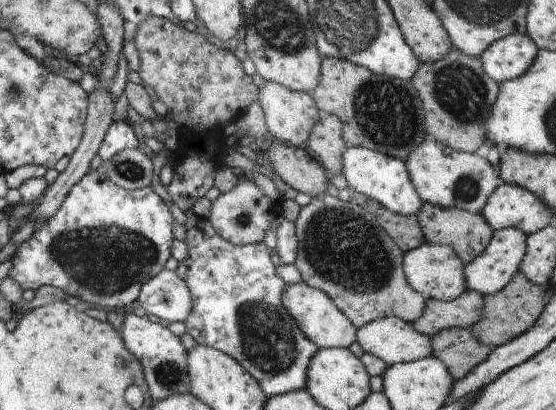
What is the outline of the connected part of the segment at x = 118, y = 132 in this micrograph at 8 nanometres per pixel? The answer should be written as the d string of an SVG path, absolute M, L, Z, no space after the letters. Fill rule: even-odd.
M115 121L109 126L101 146L99 146L98 154L101 156L102 162L109 162L111 158L117 156L121 150L137 149L137 136L125 121Z

